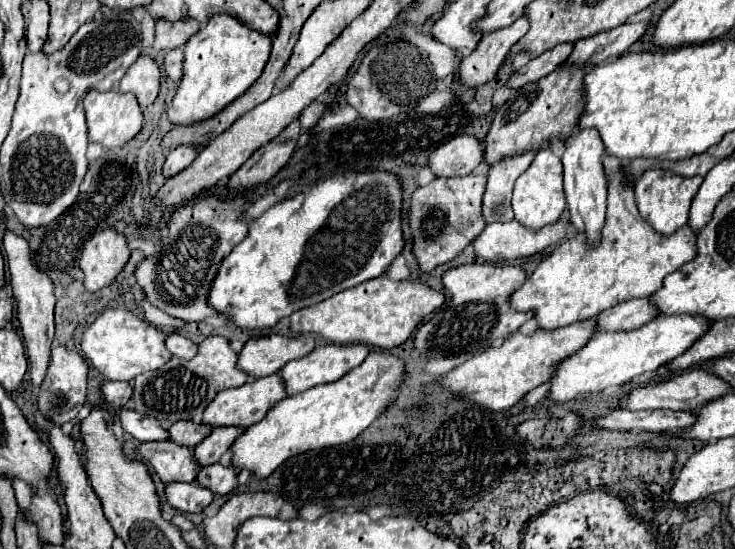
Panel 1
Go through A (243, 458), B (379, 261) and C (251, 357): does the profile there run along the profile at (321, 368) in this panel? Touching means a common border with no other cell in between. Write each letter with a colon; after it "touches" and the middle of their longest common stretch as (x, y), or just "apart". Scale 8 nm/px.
A: touches (332, 380)
B: apart
C: touches (299, 357)

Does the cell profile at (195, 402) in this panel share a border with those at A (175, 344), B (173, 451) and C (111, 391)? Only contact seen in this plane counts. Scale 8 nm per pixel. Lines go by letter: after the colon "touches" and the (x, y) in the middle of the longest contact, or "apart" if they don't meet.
A: touches (186, 358)
B: apart
C: touches (132, 394)

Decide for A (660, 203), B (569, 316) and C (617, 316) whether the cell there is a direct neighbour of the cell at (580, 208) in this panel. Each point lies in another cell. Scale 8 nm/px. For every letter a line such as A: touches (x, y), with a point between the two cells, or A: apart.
A: apart
B: touches (605, 211)
C: apart

